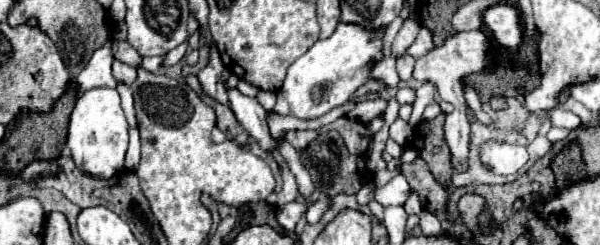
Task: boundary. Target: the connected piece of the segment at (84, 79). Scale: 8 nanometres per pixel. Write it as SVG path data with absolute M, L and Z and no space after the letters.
M108 37L106 45L102 45L100 49L94 51L92 59L88 61L88 65L84 67L84 71L73 79L74 83L78 83L77 99L88 89L94 87L114 87L116 79L112 75L112 39Z

